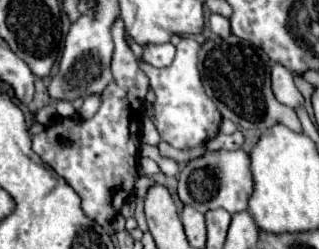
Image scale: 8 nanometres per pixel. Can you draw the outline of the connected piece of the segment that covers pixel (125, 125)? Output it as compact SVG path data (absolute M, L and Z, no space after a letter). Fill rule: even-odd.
M121 17L111 25L111 35L115 43L111 59L113 81L101 93L101 107L91 121L57 119L43 133L33 135L33 149L39 157L55 169L83 199L83 211L87 217L95 219L99 225L113 221L121 211L123 203L131 197L131 189L137 177L137 155L139 155L139 133L143 103L149 89L147 77L137 71L135 55L125 43L125 27Z

